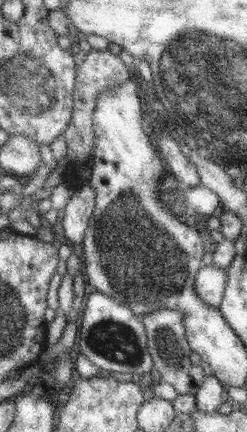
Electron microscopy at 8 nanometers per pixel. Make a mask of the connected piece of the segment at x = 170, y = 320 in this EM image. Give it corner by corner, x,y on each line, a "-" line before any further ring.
160,309
141,317
148,335
148,352
154,367
159,371
161,381
173,385
179,396
197,395
201,385
208,377
214,375
212,367
197,360
186,338
183,314
177,310

